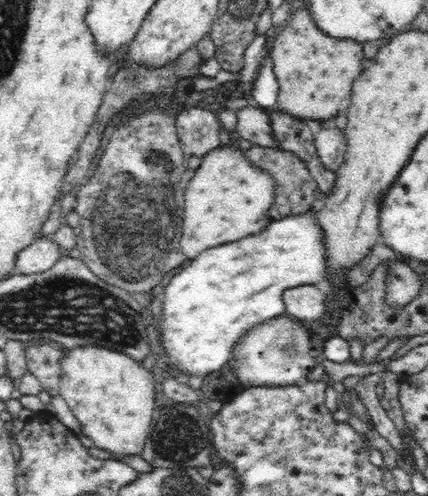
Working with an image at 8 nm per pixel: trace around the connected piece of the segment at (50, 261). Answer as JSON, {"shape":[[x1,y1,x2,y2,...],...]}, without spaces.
{"shape":[[52,236,41,237,31,246,18,254,18,272,16,275,28,276,44,273,64,255,65,251,53,240]]}

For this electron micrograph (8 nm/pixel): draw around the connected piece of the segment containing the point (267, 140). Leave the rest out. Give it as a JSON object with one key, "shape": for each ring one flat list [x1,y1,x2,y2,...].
{"shape":[[253,103,236,111,236,131,252,145,268,147,271,150,283,150,282,147,276,146,278,141,274,137,269,115]]}

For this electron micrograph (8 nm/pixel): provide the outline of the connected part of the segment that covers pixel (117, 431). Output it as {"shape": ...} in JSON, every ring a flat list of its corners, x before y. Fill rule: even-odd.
{"shape":[[106,347,70,349,62,360,62,371,60,395,78,419,80,434,114,456,142,455,156,404,152,373,131,356]]}

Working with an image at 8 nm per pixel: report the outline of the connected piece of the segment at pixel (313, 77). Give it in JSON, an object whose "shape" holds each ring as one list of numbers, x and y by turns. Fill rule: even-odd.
{"shape":[[307,4,296,7,296,12,280,25,277,36,271,42,267,54,272,59,274,74,279,82,276,111,297,119,298,122,308,122,329,125,340,114,345,114,351,103,352,82,360,76,366,62,359,42,350,39,332,39,325,35,314,22]]}

